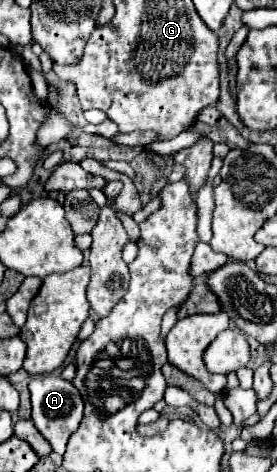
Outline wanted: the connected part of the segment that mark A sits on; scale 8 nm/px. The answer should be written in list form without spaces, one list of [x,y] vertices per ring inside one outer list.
[[[53,374],[41,376],[35,382],[29,382],[29,390],[31,390],[31,404],[33,404],[31,420],[35,428],[53,446],[53,452],[63,456],[69,436],[77,430],[83,418],[83,400],[79,396],[79,390],[71,382],[63,380],[61,376],[53,376]]]

